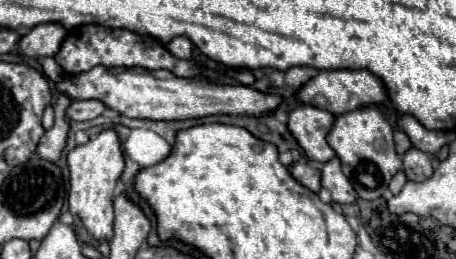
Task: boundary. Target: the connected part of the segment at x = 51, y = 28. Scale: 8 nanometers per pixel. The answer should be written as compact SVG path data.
M42 23L38 27L32 27L30 33L26 33L18 41L18 51L30 59L54 57L58 53L58 47L62 45L64 37L66 37L66 31L62 25Z

